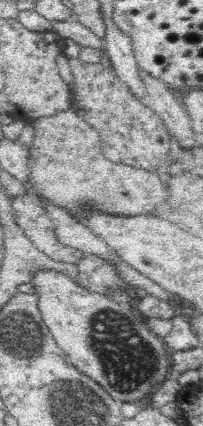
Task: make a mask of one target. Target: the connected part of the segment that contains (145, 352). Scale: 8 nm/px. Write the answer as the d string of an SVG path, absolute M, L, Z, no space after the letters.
M38 270L34 272L30 283L35 287L38 296L39 311L43 323L50 330L54 342L63 348L69 360L89 378L103 386L105 392L111 395L119 404L131 403L143 407L150 392L163 382L167 373L171 371L171 351L164 343L164 339L153 333L142 323L142 318L135 309L117 304L107 295L93 292L79 285L69 275L55 270Z

